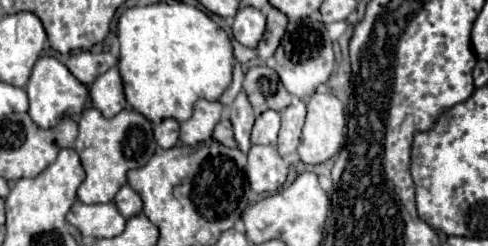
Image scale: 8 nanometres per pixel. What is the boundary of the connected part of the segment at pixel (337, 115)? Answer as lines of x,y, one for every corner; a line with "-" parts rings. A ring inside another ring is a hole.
322,92
312,94
306,104
308,116
302,128
298,156
304,164
320,164
338,154
344,142
344,106
334,94

